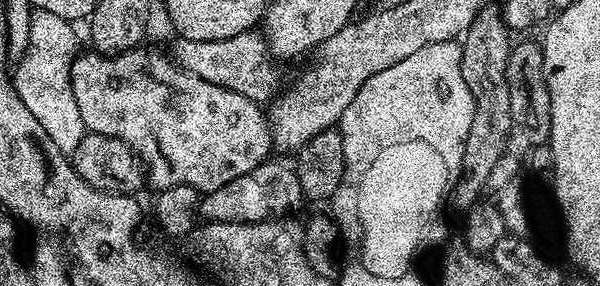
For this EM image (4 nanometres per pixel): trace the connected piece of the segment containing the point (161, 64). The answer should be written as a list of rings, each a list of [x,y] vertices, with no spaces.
[[[148,46],[132,48],[116,56],[105,56],[95,50],[81,51],[72,64],[74,102],[82,114],[88,132],[116,136],[126,142],[143,162],[146,180],[156,190],[168,187],[192,186],[200,194],[213,192],[242,174],[250,174],[254,166],[269,159],[273,151],[272,126],[265,109],[234,90],[214,86],[206,78],[198,78],[176,67],[175,60],[160,52],[151,52]]]

